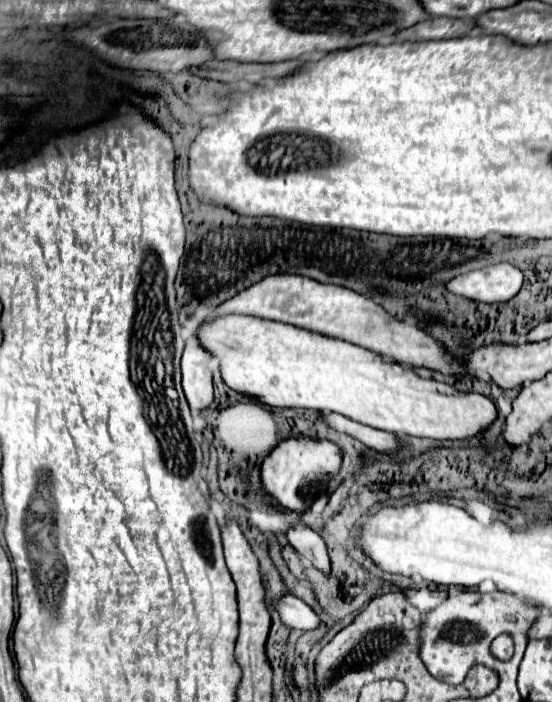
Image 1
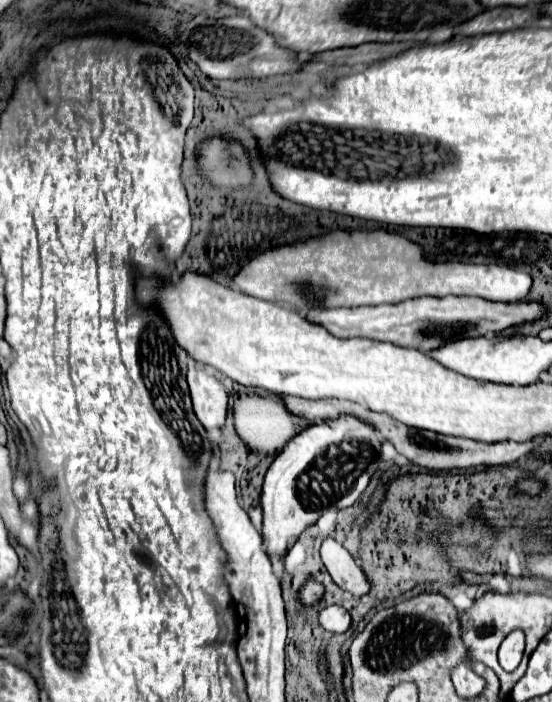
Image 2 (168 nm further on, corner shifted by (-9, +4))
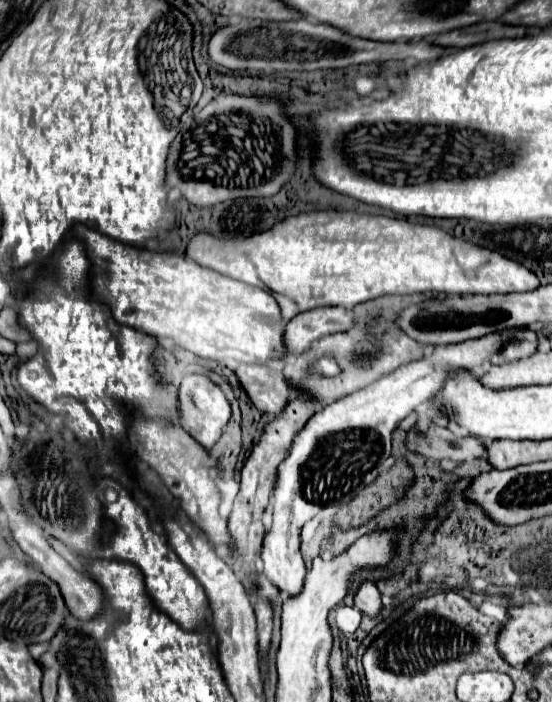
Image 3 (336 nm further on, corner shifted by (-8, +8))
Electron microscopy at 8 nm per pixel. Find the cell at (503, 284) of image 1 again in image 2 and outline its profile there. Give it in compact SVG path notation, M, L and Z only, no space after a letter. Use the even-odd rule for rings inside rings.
M334 231L328 233L326 237L312 239L306 243L296 243L296 245L284 245L278 249L268 249L262 255L254 257L248 265L240 269L240 273L234 277L236 287L252 297L266 299L266 301L286 301L296 307L306 305L308 297L296 293L292 289L292 283L304 281L304 283L314 283L322 285L326 289L326 307L360 307L360 305L382 305L382 303L400 303L404 299L412 297L446 297L446 295L470 295L470 297L482 297L488 301L520 301L528 295L532 279L528 273L504 267L504 265L466 265L466 263L428 263L422 259L422 251L416 243L408 241L402 235L386 233L386 231L356 231L356 233L346 233L346 231Z

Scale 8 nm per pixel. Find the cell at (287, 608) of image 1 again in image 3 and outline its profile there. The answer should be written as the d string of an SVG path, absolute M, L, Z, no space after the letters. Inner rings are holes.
M337 607L337 627L345 633L345 635L351 635L357 631L359 623L361 623L361 613L355 609L355 607Z

